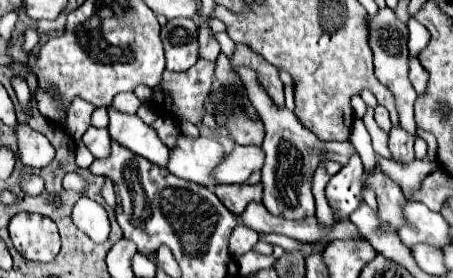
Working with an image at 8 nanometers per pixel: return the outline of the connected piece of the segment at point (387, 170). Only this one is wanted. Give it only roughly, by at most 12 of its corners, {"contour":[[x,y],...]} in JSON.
{"contour":[[377,155],[381,173],[401,185],[407,199],[437,167],[415,159],[411,165]]}

